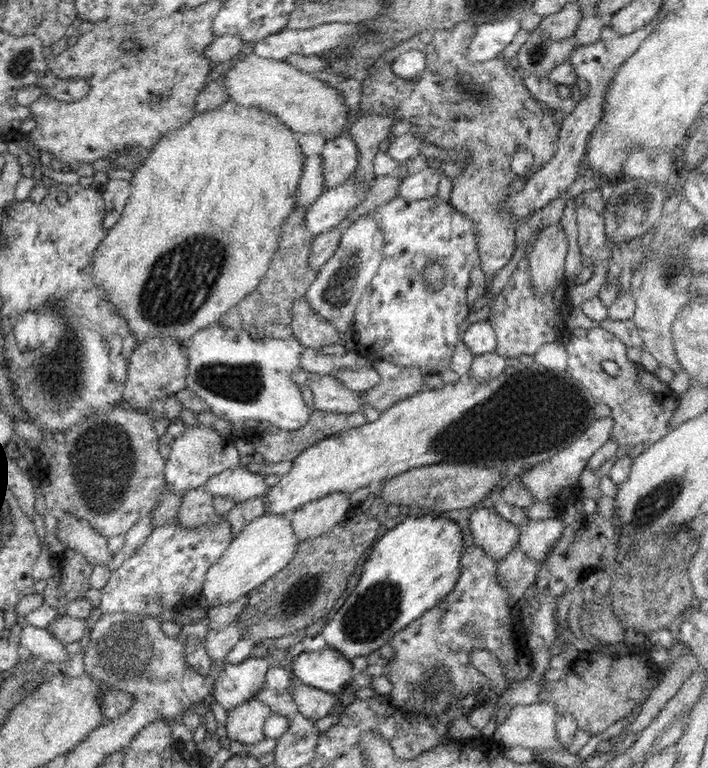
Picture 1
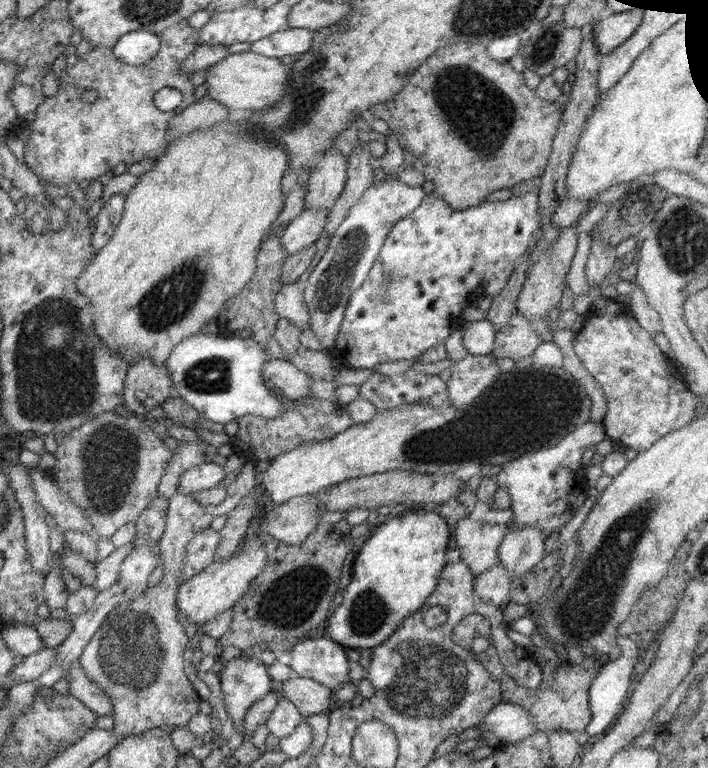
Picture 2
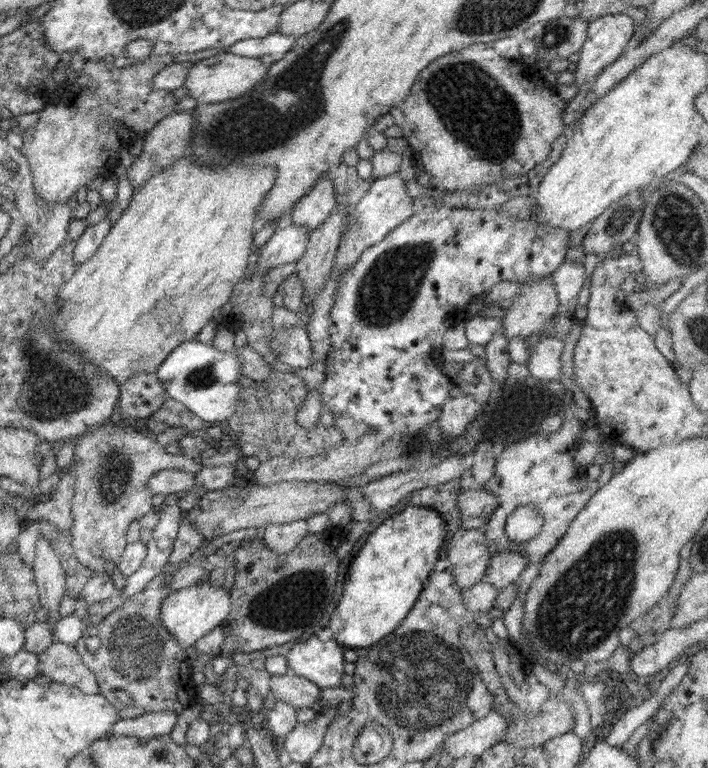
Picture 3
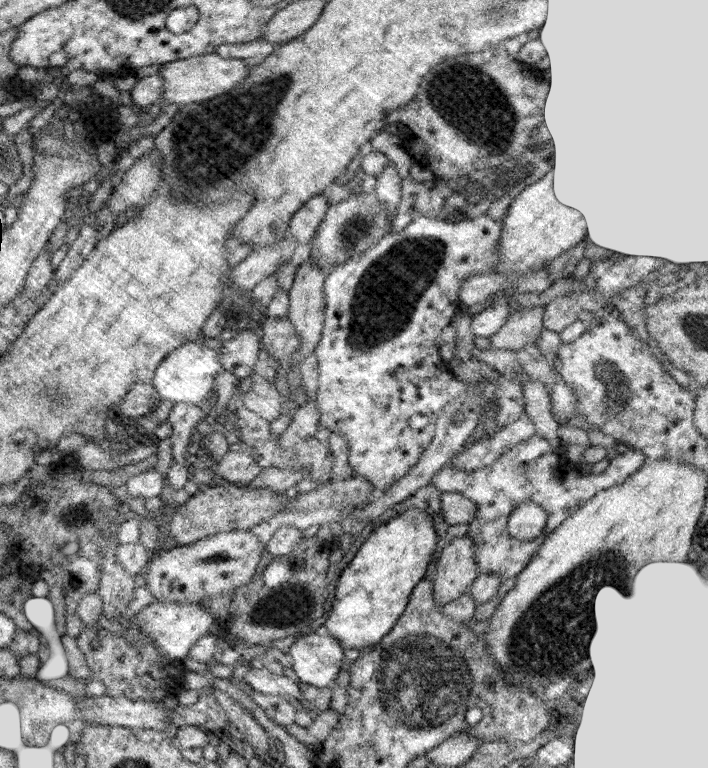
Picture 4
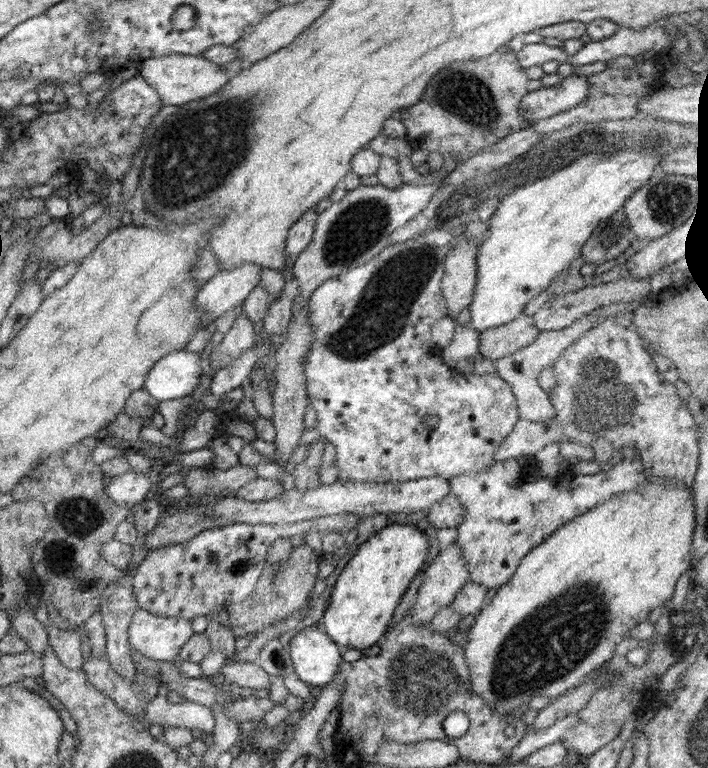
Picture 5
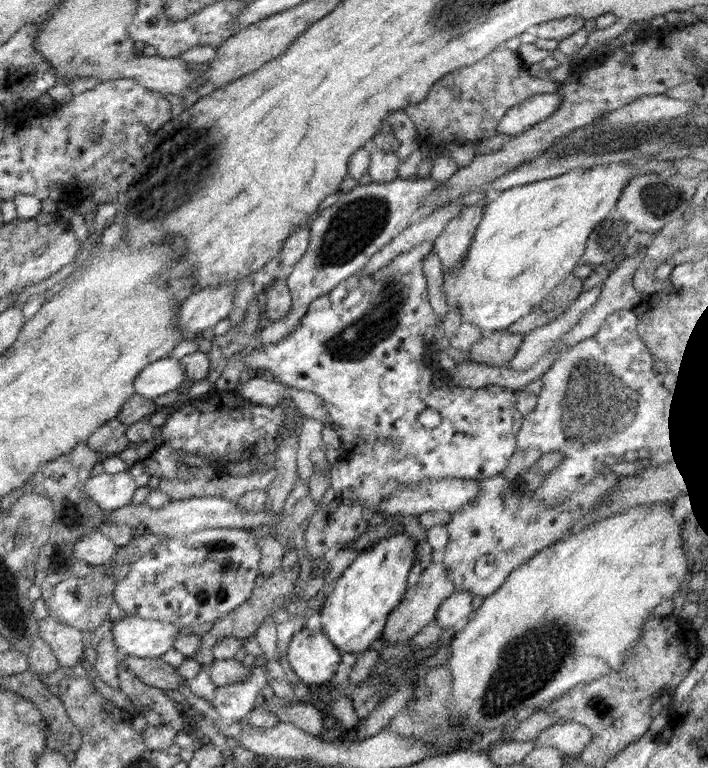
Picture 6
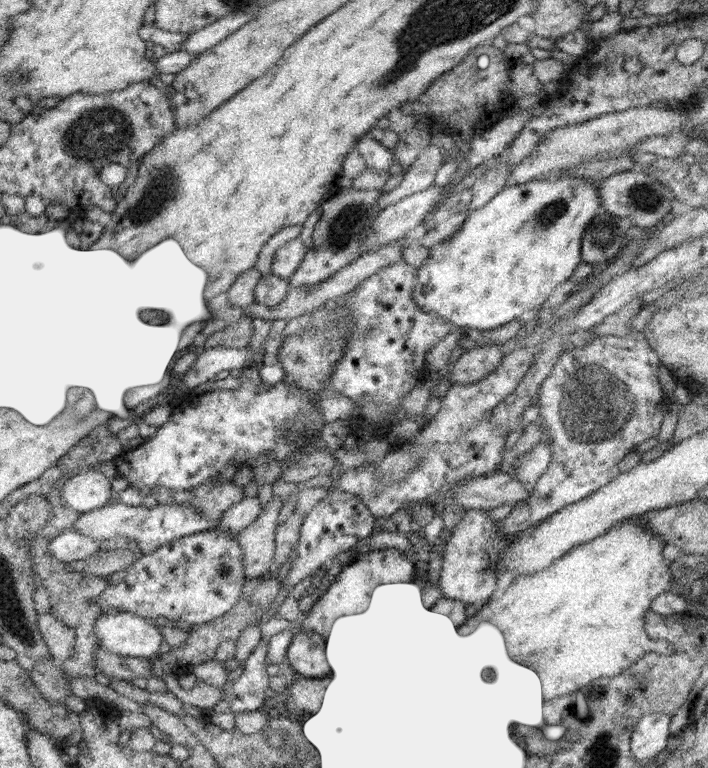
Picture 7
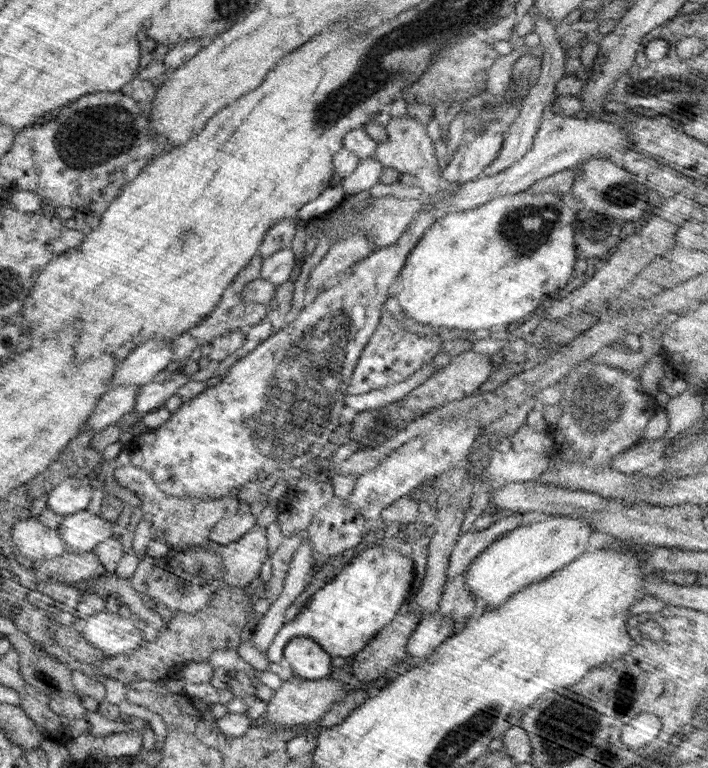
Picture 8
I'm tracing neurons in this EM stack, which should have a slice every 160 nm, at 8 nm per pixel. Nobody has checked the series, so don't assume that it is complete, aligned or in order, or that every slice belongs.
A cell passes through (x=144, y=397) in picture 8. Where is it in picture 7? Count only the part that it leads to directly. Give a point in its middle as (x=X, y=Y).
(x=214, y=360)

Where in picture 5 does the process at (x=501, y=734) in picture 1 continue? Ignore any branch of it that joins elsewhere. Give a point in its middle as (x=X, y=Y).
(x=438, y=754)

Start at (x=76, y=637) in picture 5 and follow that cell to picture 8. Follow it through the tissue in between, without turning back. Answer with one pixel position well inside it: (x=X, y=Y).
(x=34, y=623)

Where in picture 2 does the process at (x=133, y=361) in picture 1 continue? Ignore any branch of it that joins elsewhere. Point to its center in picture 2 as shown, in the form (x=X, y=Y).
(x=147, y=385)

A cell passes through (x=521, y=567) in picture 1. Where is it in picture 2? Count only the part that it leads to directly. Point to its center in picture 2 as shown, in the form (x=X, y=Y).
(x=494, y=586)

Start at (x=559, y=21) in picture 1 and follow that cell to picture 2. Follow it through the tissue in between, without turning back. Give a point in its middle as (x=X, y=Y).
(x=583, y=11)

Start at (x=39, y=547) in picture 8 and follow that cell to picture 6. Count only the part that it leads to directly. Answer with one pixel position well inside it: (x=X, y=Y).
(x=97, y=549)

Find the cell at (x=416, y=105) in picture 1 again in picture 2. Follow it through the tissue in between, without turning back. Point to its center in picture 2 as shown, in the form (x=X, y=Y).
(x=477, y=129)

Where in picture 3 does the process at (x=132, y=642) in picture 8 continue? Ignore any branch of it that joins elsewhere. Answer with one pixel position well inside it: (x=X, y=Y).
(x=189, y=614)

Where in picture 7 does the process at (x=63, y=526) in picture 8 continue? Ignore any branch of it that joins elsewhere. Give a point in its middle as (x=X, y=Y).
(x=153, y=528)

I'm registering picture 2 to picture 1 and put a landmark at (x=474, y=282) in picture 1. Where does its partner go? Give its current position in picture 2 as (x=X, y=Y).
(x=467, y=290)

